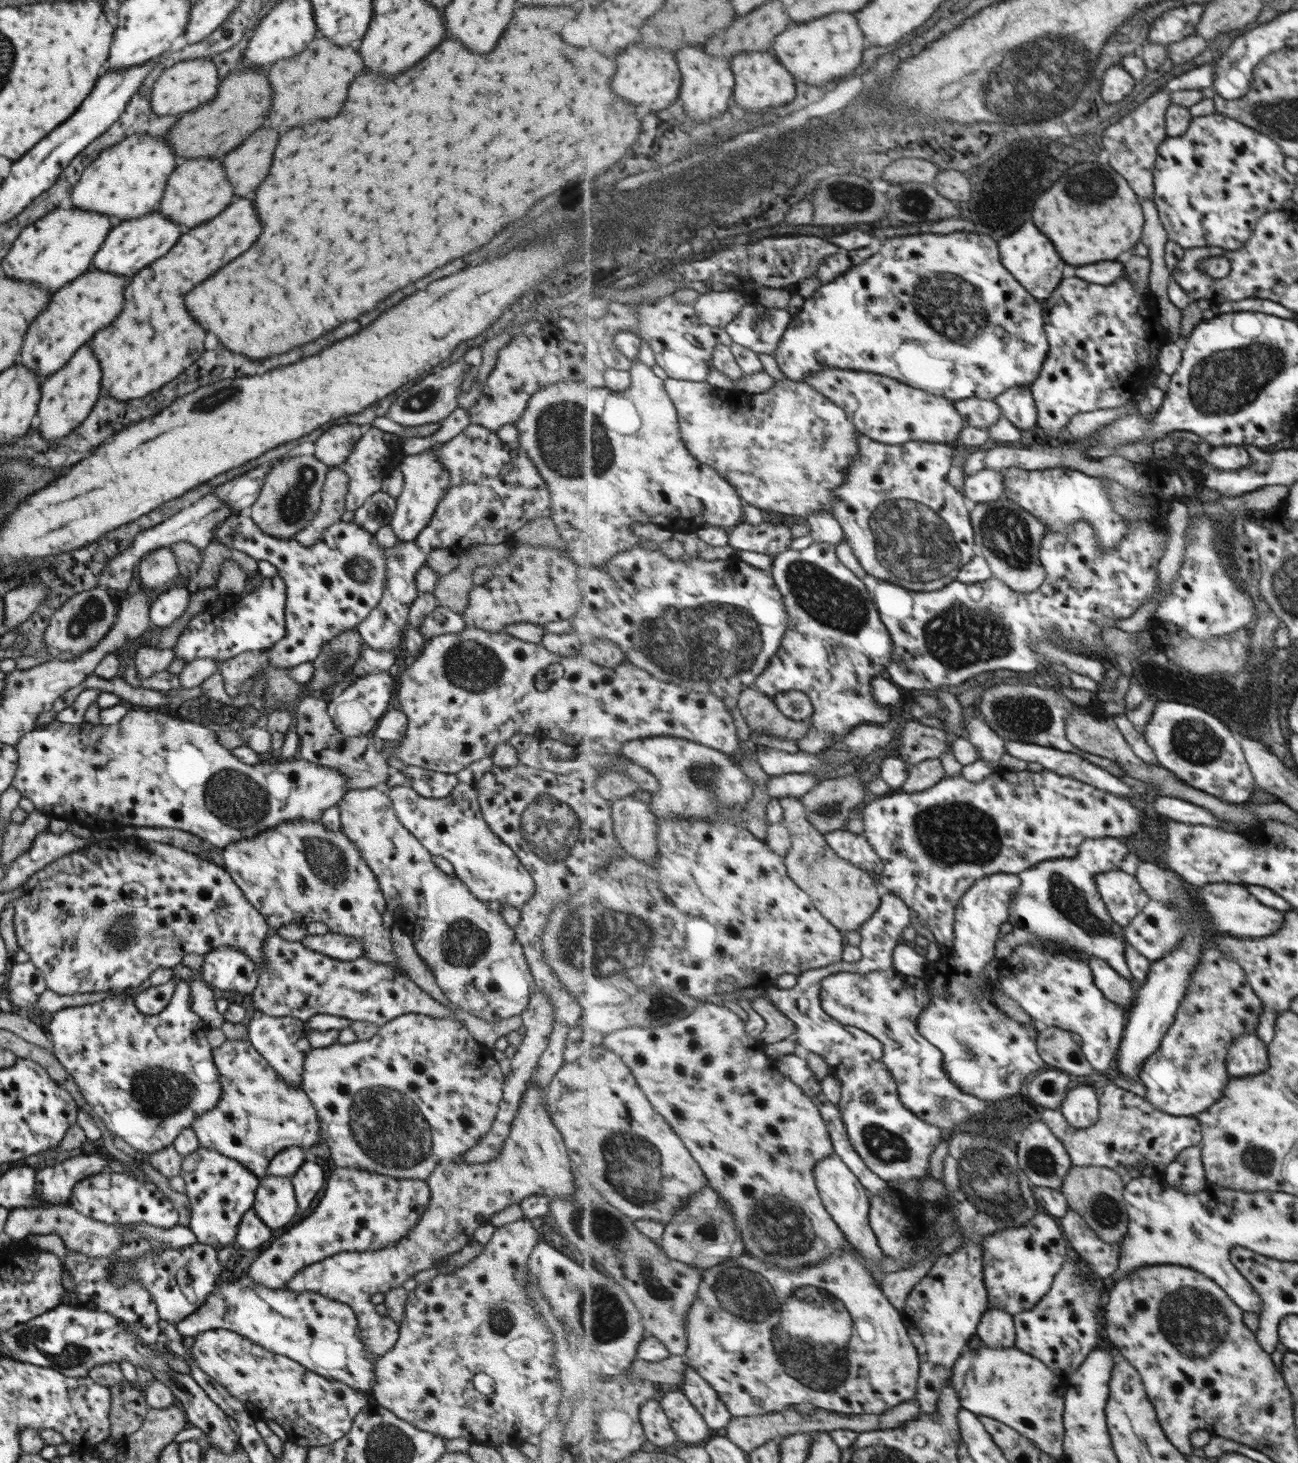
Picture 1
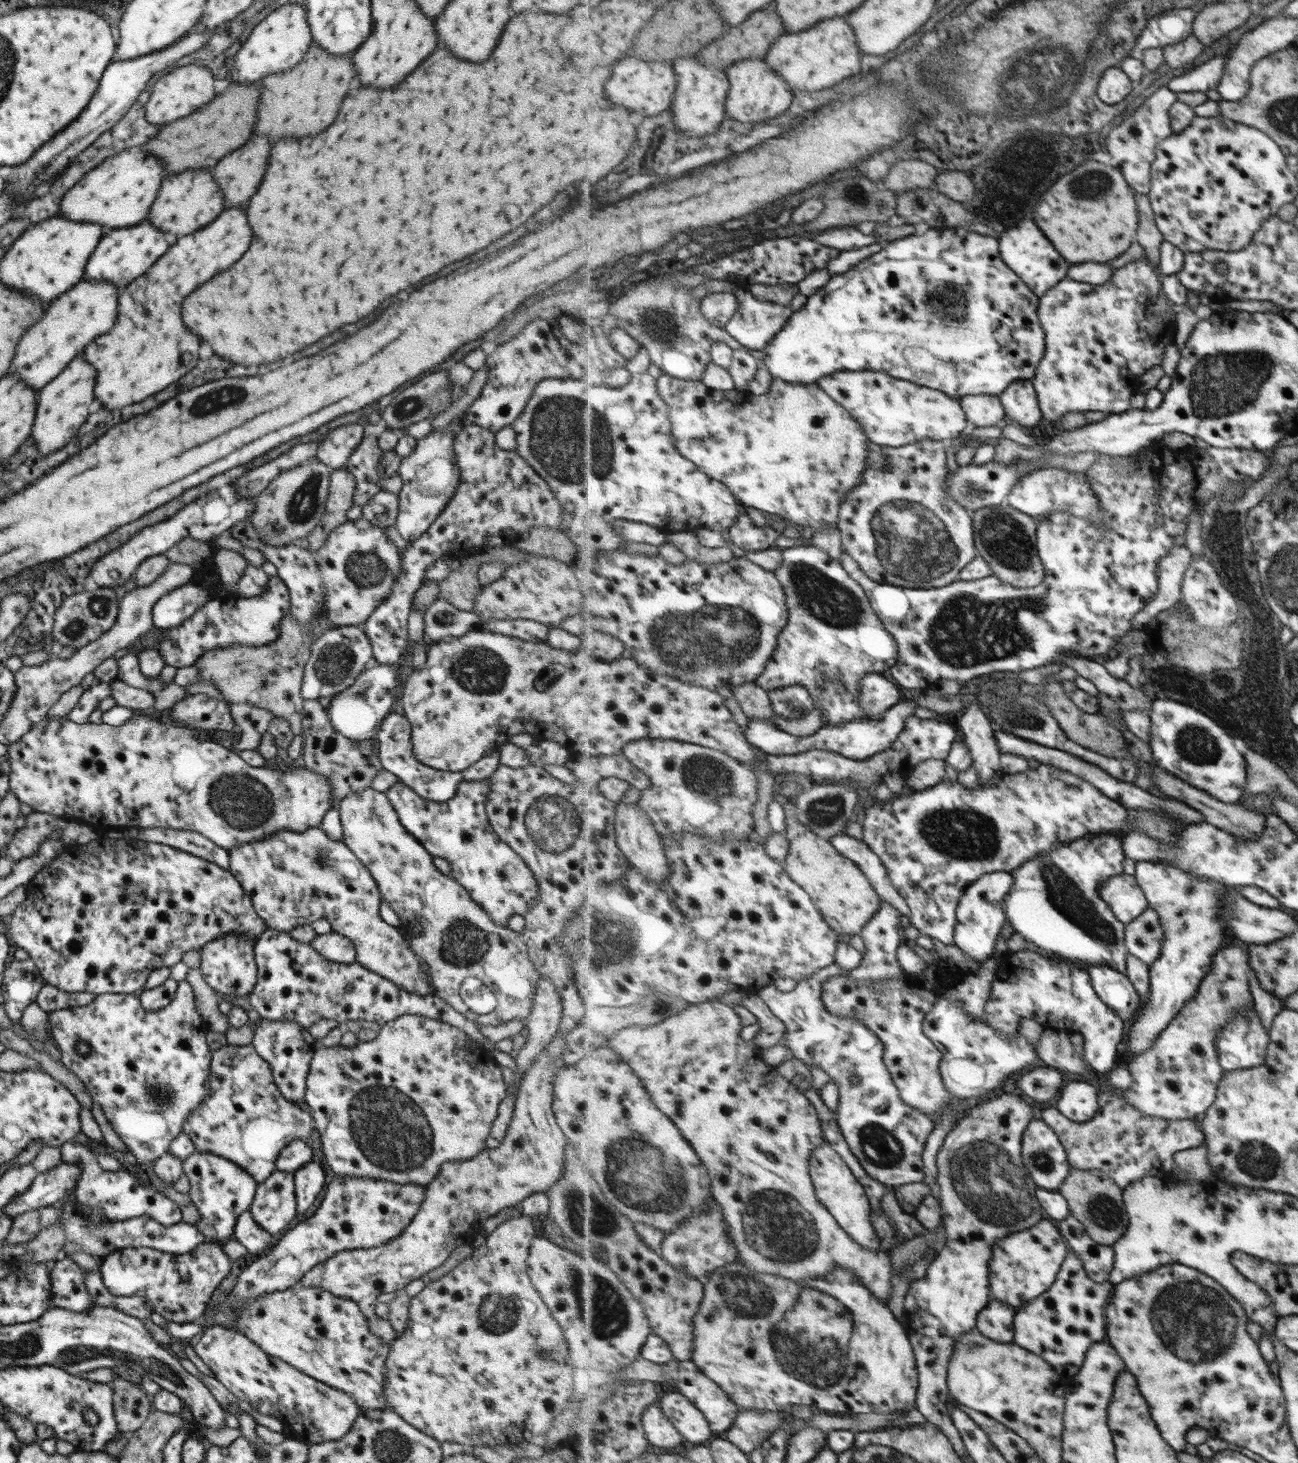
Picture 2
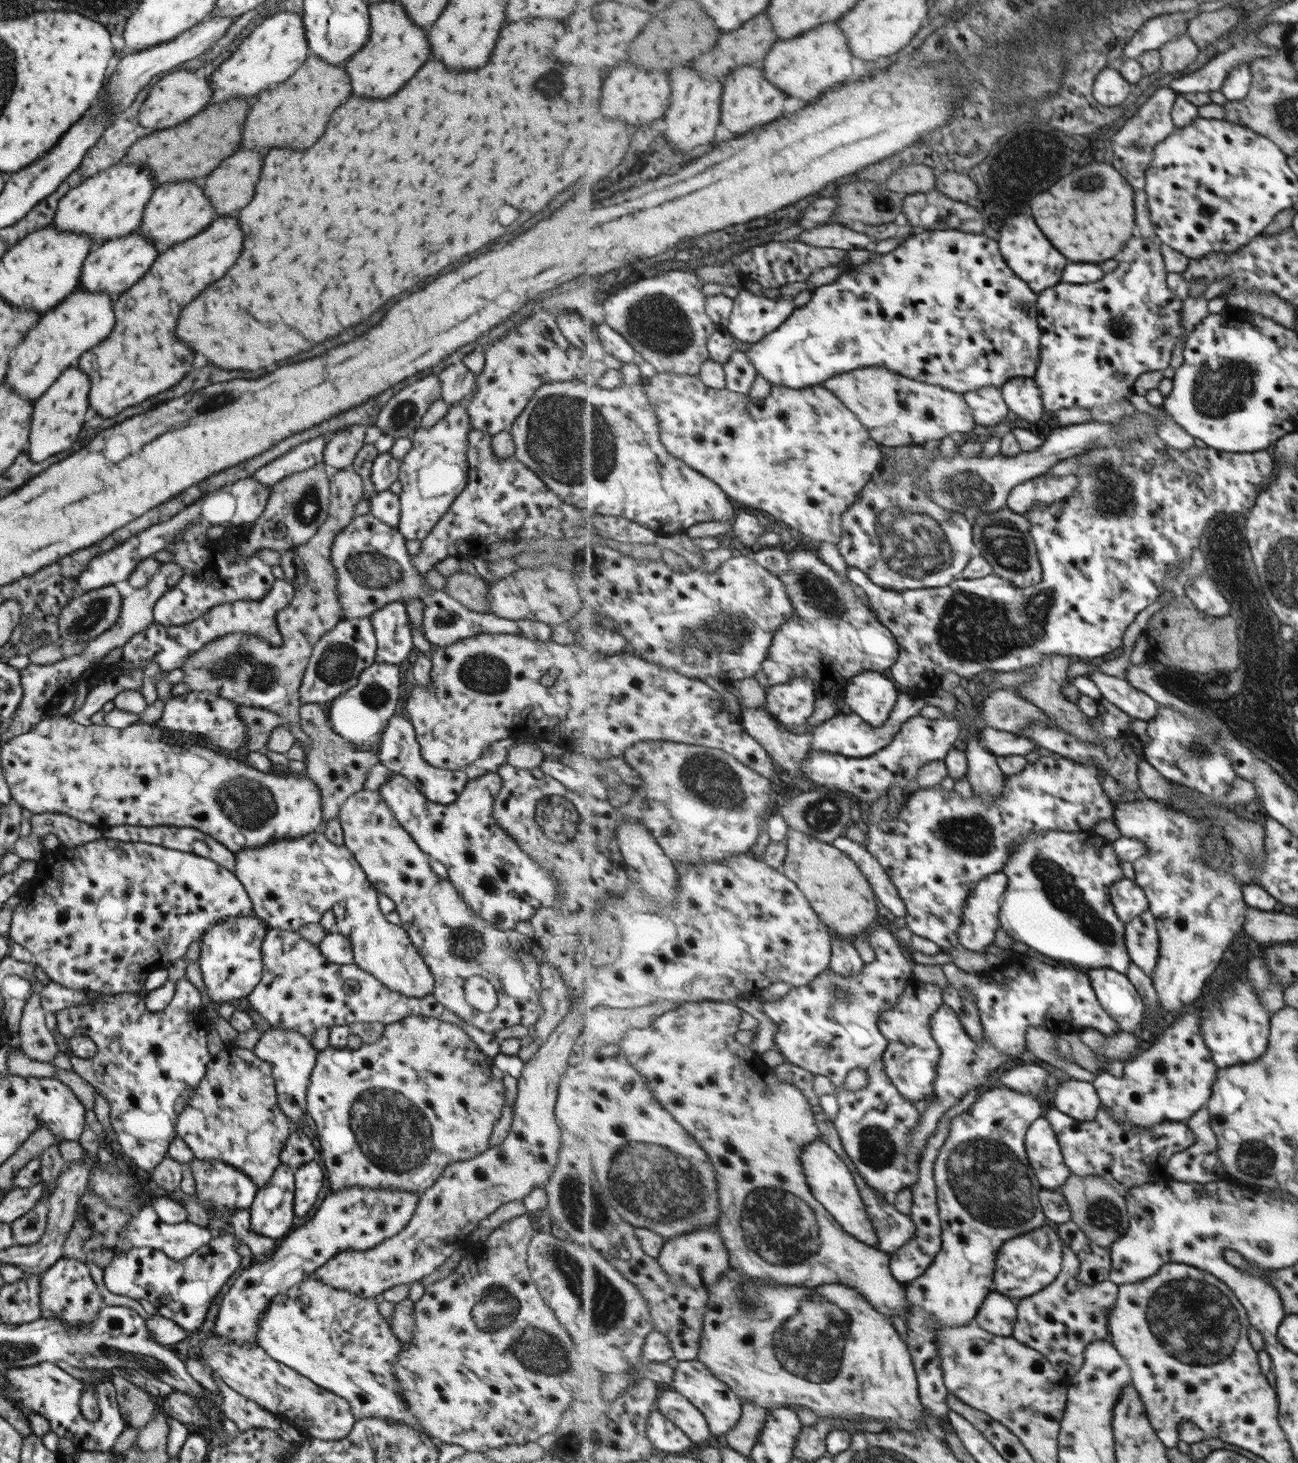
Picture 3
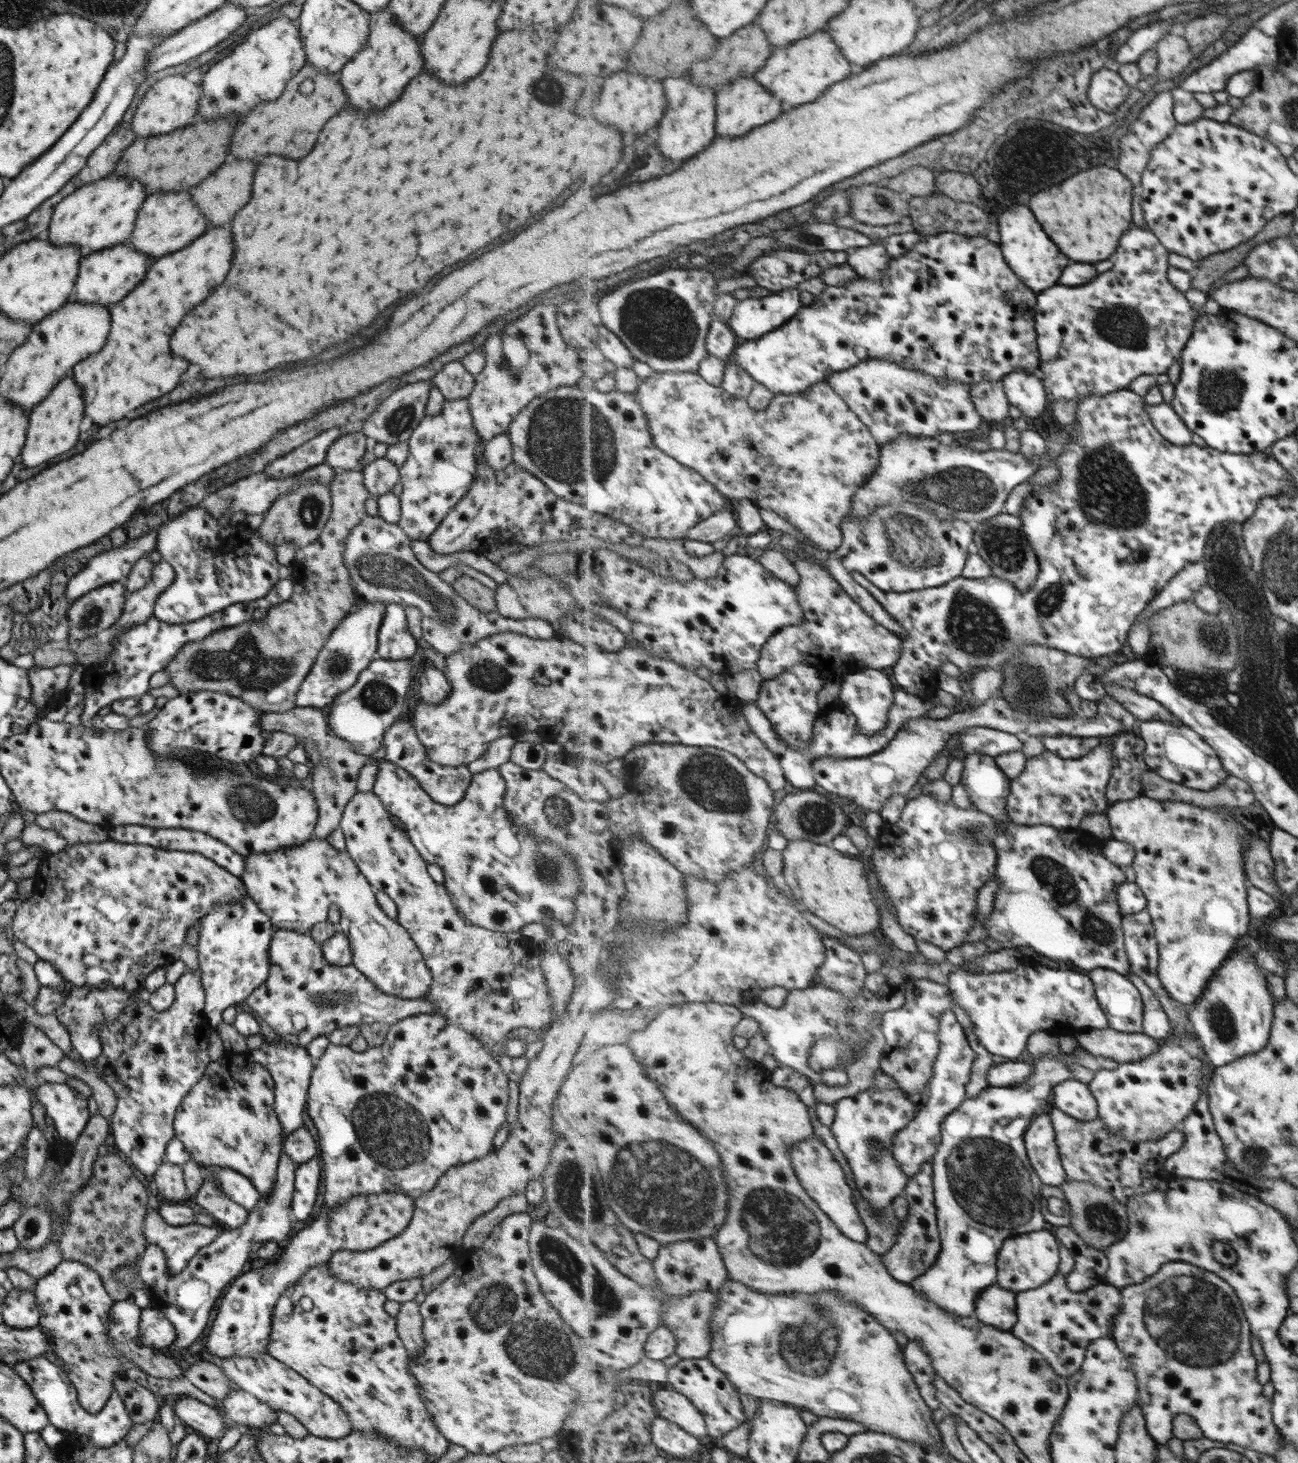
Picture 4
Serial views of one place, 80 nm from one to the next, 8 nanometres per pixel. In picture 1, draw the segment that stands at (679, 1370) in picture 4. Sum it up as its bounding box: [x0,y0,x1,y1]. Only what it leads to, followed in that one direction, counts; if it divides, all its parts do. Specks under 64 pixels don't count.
[682,1364,734,1432]

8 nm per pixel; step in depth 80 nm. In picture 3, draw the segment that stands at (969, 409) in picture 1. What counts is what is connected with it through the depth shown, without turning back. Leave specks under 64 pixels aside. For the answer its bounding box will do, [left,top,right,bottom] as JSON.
[965,387,1010,429]

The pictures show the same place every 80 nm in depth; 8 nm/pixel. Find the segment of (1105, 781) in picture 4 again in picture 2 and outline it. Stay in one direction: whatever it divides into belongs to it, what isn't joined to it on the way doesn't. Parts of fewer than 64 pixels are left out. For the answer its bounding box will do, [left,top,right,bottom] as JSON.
[863,764,1127,946]

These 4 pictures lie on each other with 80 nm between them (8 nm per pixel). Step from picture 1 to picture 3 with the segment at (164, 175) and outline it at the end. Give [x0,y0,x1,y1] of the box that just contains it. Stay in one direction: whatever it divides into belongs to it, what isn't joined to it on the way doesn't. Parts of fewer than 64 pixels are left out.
[52,160,154,246]

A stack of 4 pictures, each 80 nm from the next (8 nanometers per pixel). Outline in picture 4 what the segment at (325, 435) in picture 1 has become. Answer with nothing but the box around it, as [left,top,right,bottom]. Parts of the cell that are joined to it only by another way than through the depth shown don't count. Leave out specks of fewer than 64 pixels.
[324,431,365,471]

